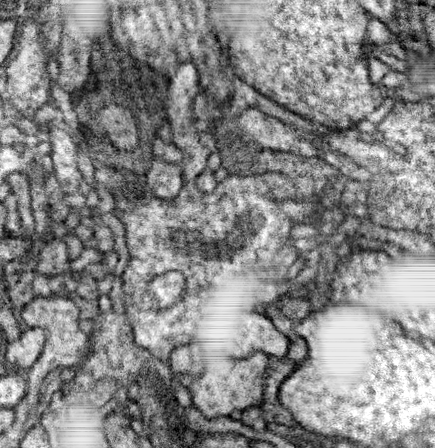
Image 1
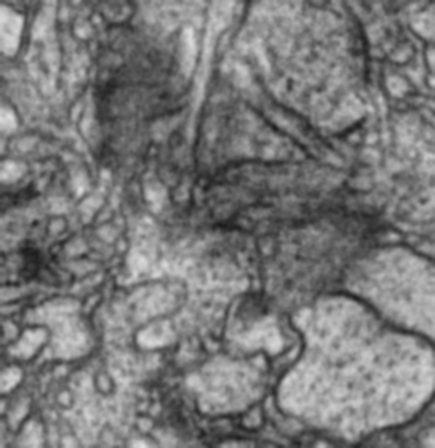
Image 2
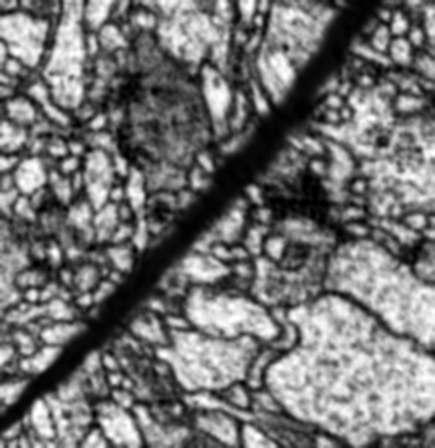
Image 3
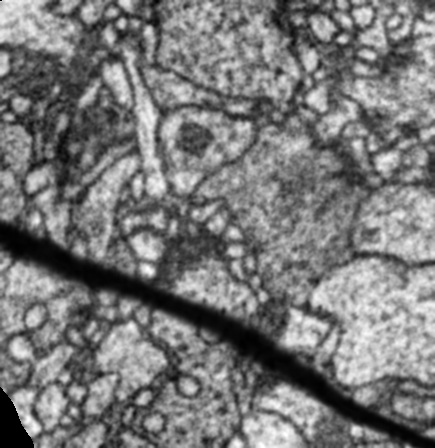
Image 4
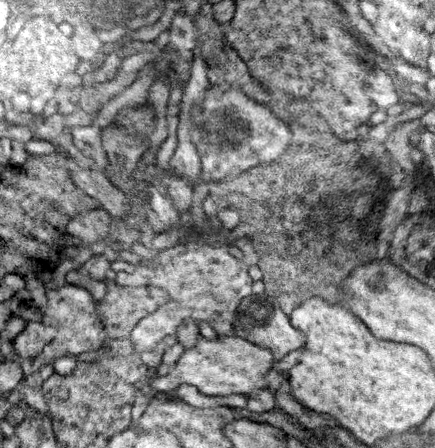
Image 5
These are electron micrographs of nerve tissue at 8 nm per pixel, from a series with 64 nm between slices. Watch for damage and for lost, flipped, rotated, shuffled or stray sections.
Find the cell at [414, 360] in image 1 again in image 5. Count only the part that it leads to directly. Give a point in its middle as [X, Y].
[373, 384]

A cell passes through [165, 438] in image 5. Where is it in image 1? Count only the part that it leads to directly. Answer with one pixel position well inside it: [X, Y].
[118, 429]

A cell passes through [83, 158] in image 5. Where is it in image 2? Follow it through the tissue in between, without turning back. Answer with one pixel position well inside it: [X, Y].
[65, 155]

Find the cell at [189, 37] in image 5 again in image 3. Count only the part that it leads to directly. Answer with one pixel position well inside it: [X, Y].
[216, 89]

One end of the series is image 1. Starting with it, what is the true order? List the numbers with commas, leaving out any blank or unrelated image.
1, 3, 2, 4, 5

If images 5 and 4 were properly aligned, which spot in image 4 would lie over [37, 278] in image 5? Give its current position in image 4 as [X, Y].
[83, 335]

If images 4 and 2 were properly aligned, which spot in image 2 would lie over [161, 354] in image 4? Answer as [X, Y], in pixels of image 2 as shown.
[94, 338]

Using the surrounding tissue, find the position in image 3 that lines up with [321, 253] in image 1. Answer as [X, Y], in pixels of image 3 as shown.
[310, 241]

